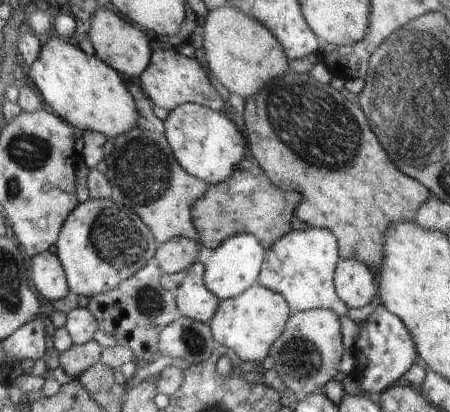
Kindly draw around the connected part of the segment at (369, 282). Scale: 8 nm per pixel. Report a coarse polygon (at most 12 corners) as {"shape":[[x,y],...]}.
{"shape":[[340,260],[333,281],[348,308],[378,294],[375,273],[360,261]]}

